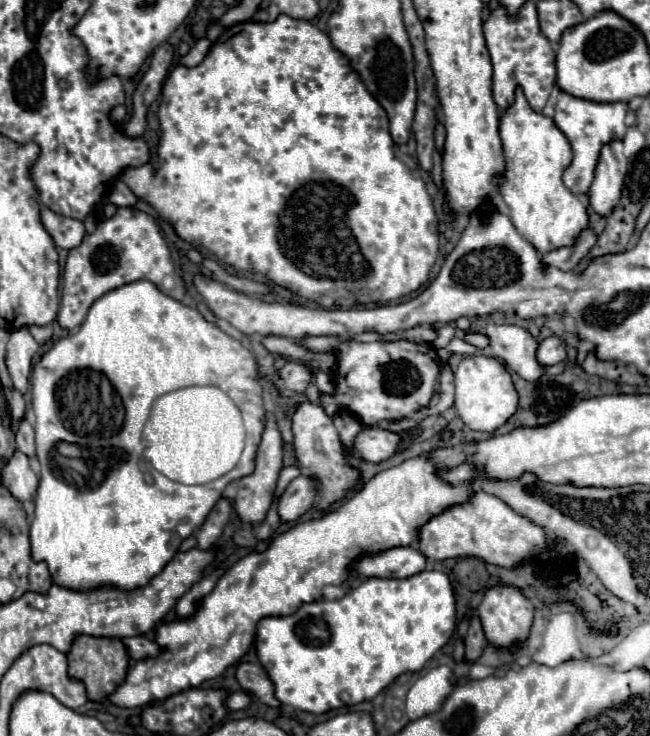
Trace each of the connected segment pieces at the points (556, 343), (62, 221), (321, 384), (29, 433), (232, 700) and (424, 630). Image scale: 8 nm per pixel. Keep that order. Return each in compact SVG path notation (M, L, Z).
M555 335L545 337L543 341L539 341L535 359L537 359L541 365L555 365L555 363L561 363L565 357L567 357L565 345L563 345Z
M43 207L41 221L43 221L45 229L49 231L49 235L53 237L55 245L61 247L61 249L73 249L73 247L77 247L83 241L85 227L77 219L55 215L51 209Z
M313 369L313 377L315 377L315 383L321 391L333 391L333 385L331 385L331 377L329 373L321 371L321 369Z
M27 419L21 421L19 425L19 431L17 431L17 449L23 451L25 455L35 455L35 433L33 433L33 427L29 425Z
M237 691L237 693L231 693L231 695L225 699L225 705L227 705L231 711L245 709L245 707L249 705L249 697L247 697L243 691Z
M421 571L407 579L371 577L337 601L315 601L287 617L263 617L257 627L255 649L259 663L275 685L275 697L307 713L325 713L345 705L371 701L401 673L421 671L455 631L455 597L443 571Z

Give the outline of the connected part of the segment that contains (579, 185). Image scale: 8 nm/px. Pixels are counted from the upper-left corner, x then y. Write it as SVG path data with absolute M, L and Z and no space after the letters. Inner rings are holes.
M559 93L553 119L573 147L573 161L563 173L563 183L567 185L567 189L571 193L583 195L589 191L589 187L593 183L595 165L597 165L601 147L605 143L609 143L611 139L623 139L623 135L627 133L625 117L627 117L625 103L593 103L593 101L571 97L567 93Z

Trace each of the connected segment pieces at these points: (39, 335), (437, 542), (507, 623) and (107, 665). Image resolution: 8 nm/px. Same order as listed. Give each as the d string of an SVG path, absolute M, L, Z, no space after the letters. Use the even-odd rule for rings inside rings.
M25 325L29 329L29 333L39 341L39 343L45 343L49 337L51 337L51 327L49 325L43 325L43 327L35 327L35 325Z
M475 489L467 503L455 503L455 507L447 507L447 511L441 511L419 527L417 549L425 555L427 564L428 560L443 561L449 557L481 557L499 567L515 567L523 559L537 555L551 539L543 527L517 515L499 497Z
M495 585L489 587L483 595L483 601L477 607L479 619L483 623L483 631L487 635L487 639L495 645L511 645L515 641L521 641L529 635L529 627L533 623L533 603L531 599L527 599L519 587L513 585Z
M77 635L73 639L73 645L67 653L69 659L69 675L73 679L79 679L87 687L87 695L93 701L99 701L115 691L115 687L125 679L129 669L129 655L123 647L123 641L117 637L89 637L89 635Z

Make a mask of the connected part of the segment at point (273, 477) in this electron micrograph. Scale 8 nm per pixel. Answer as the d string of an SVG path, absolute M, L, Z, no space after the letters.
M267 413L267 423L265 423L265 431L263 431L263 439L259 443L257 449L257 459L255 459L255 471L243 479L239 479L239 489L237 489L237 497L235 497L235 511L237 515L245 521L245 523L261 523L267 515L267 509L271 505L273 493L275 493L275 485L277 485L277 477L279 471L283 467L283 441L281 441L281 433L277 429L277 423L273 419L271 413Z

